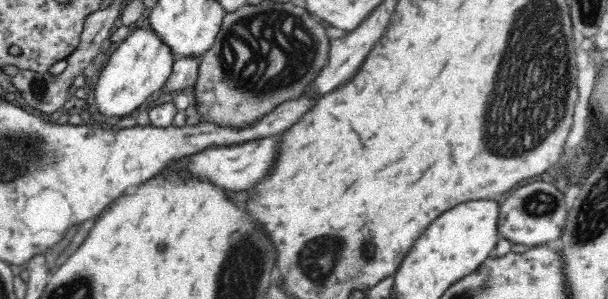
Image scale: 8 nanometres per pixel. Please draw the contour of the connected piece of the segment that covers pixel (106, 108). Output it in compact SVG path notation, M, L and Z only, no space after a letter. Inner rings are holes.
M134 28L132 34L122 41L119 47L111 54L107 65L105 65L98 77L97 84L94 86L94 102L96 103L99 114L111 116L116 119L136 114L141 104L153 92L161 90L163 84L167 82L174 61L173 55L169 51L169 46L165 45L153 31Z

